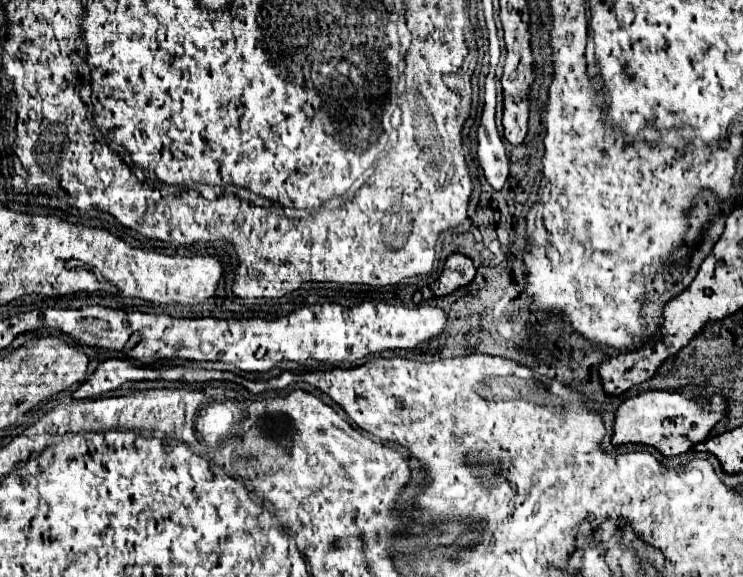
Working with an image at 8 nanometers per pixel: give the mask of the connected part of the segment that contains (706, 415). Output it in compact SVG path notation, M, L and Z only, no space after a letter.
M648 391L620 403L614 419L612 445L650 445L664 457L674 457L690 451L696 443L710 435L710 429L726 415L726 399L712 395L710 399L688 399L678 391Z

